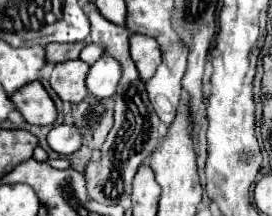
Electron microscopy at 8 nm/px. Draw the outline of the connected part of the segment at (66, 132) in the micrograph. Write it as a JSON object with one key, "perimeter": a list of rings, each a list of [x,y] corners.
{"perimeter":[[[59,124],[59,126],[53,126],[53,130],[47,136],[47,142],[49,142],[51,150],[67,156],[67,154],[73,154],[75,150],[81,148],[81,134],[75,126]]]}

